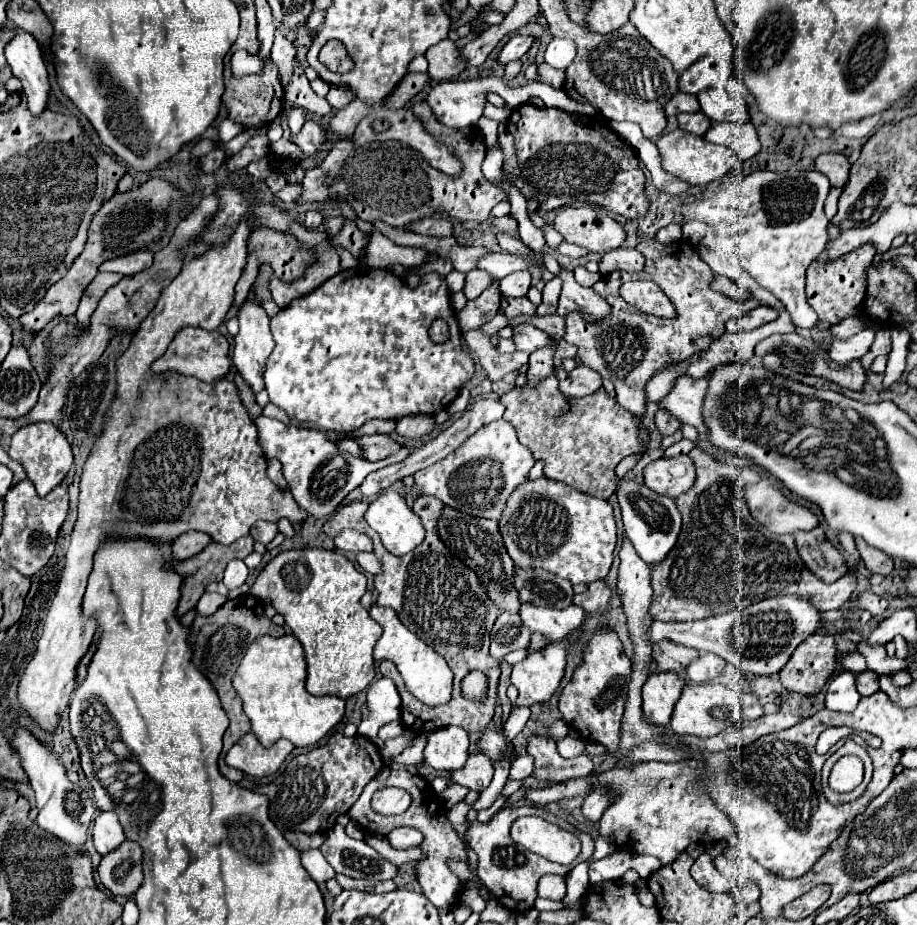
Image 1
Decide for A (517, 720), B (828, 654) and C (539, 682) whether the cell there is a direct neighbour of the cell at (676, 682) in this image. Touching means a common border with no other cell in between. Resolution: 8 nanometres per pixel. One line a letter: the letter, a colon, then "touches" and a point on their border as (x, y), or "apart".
A: apart
B: apart
C: apart

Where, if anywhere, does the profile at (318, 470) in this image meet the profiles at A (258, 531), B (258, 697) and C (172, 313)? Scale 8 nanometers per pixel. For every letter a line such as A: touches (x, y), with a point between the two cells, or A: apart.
A: apart
B: apart
C: touches (258, 441)

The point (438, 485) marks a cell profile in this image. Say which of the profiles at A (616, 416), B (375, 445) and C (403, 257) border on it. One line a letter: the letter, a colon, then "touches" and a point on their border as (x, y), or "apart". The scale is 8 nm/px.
A: touches (518, 438)
B: apart
C: apart

